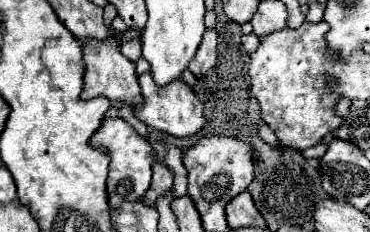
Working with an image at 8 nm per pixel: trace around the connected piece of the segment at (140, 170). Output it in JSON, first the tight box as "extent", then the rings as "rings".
{"extent":[92,117,154,207],"rings":[[[106,117],[104,125],[98,129],[96,137],[92,139],[96,145],[102,145],[110,151],[110,173],[108,173],[108,199],[110,207],[118,207],[124,199],[136,201],[140,199],[152,179],[152,161],[154,161],[154,149],[146,137],[142,137],[138,131],[134,131],[124,119],[120,117]]]}

